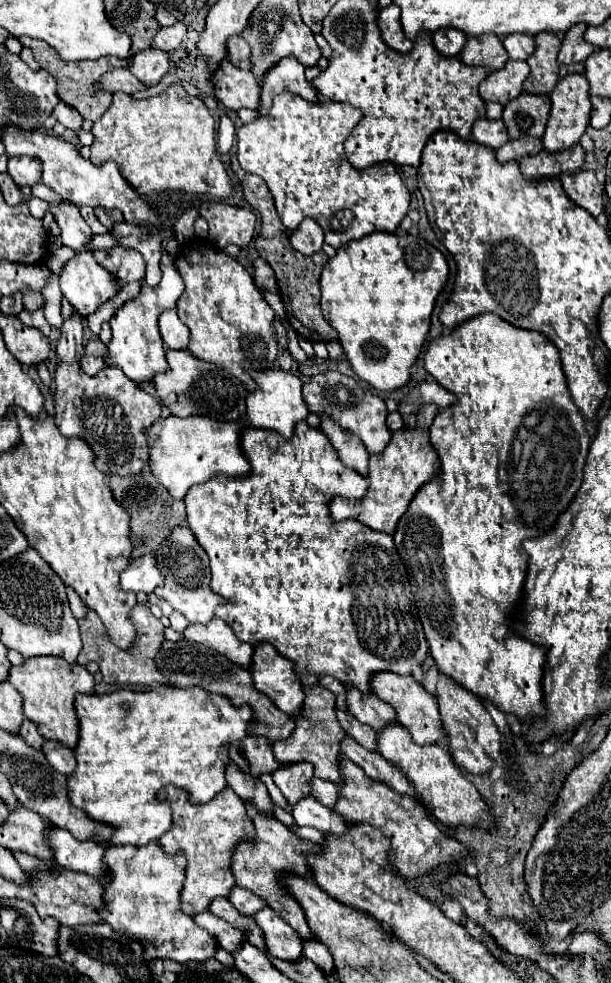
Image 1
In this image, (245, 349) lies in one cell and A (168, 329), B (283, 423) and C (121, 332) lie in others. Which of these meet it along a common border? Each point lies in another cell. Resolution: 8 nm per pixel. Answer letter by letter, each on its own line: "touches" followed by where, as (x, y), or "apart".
A: touches (186, 325)
B: touches (253, 378)
C: touches (182, 281)

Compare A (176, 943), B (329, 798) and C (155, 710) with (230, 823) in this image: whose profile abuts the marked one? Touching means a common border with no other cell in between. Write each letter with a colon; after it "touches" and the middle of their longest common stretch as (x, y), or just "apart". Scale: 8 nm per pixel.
A: touches (184, 874)
B: apart
C: touches (188, 801)

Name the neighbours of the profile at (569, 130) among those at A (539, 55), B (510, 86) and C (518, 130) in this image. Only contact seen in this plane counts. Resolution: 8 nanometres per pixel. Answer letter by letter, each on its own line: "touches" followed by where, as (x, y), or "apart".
A: touches (555, 85)
B: apart
C: touches (548, 115)

